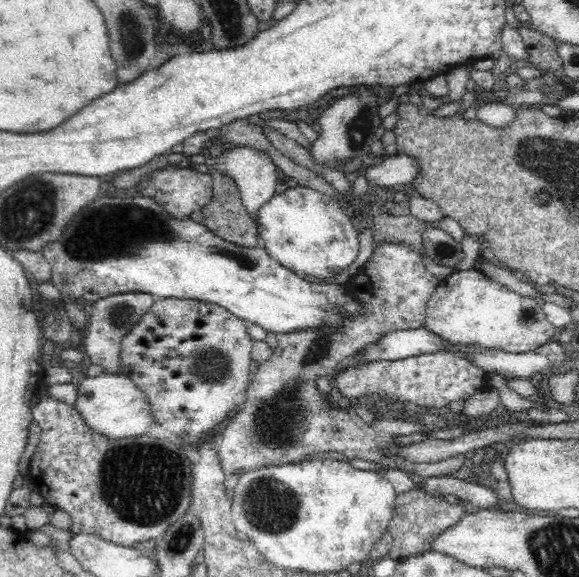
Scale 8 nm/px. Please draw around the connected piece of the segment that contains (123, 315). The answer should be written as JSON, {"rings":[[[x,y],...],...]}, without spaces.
{"rings":[[[128,292],[110,295],[93,302],[92,312],[89,313],[88,324],[85,327],[86,336],[80,348],[85,362],[102,368],[105,375],[121,374],[121,342],[122,339],[137,325],[143,314],[146,314],[156,299],[151,294]]]}

